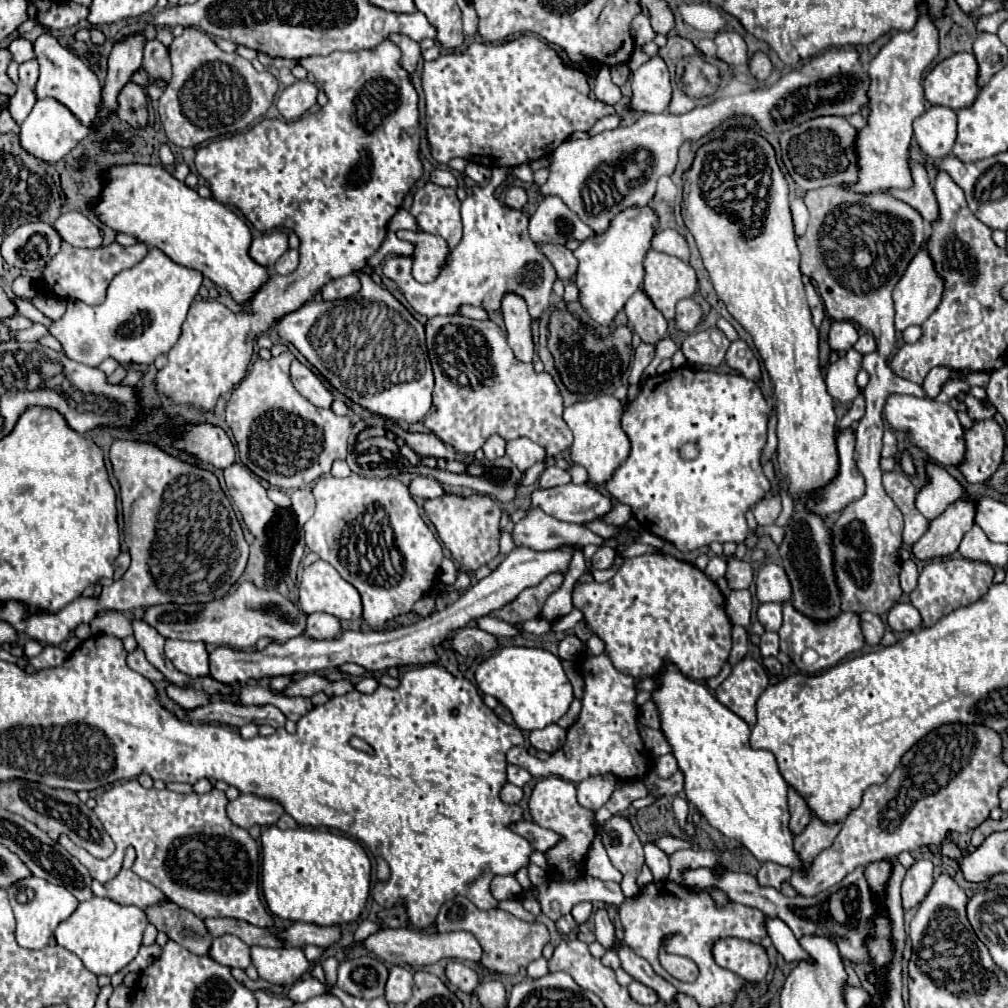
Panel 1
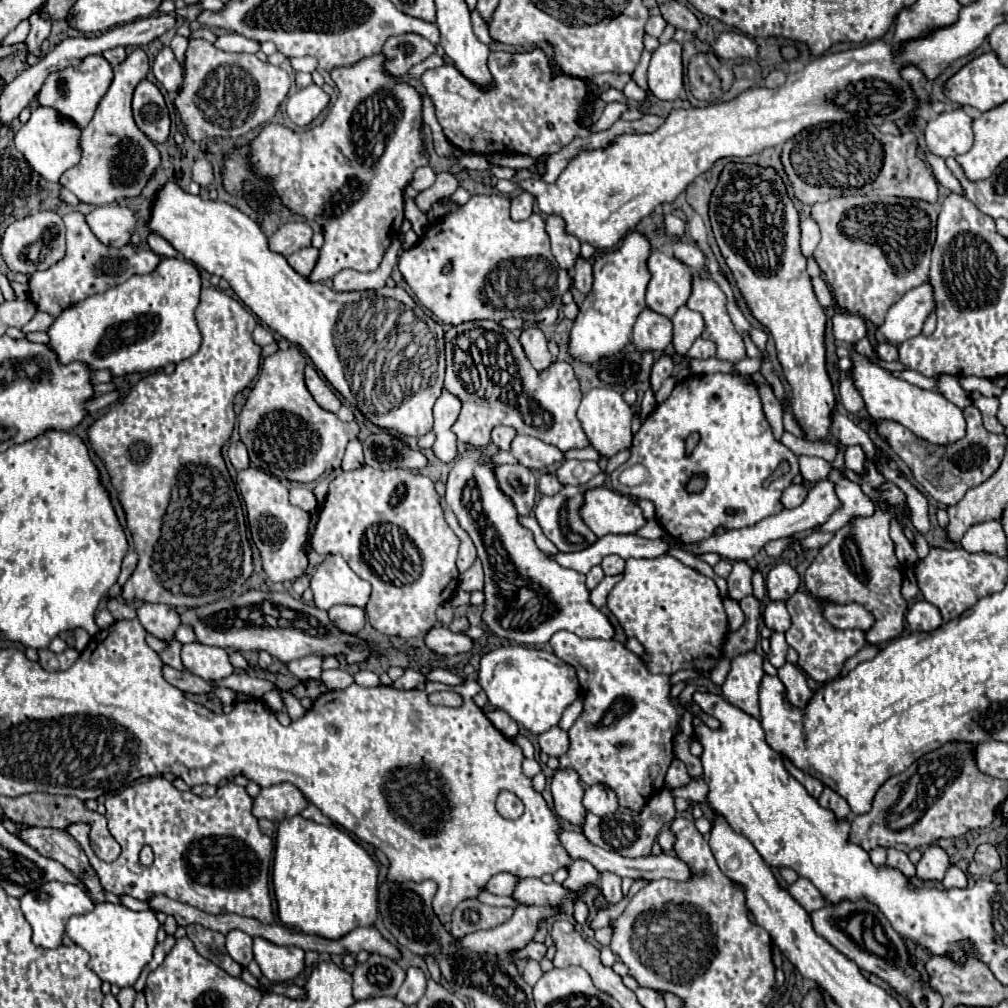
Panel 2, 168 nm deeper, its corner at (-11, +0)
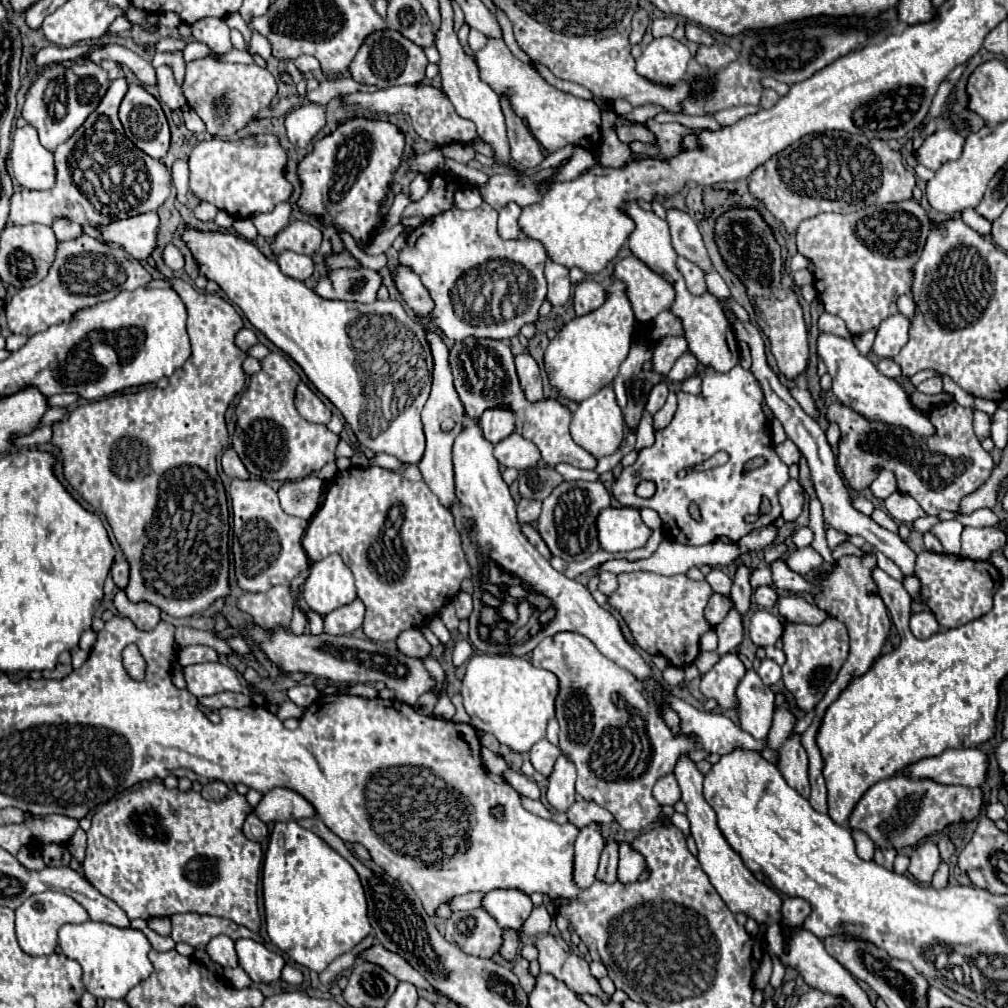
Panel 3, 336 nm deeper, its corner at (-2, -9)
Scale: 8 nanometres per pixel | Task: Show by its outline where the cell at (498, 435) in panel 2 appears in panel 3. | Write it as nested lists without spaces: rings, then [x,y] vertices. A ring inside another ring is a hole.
[[[493,407],[489,411],[485,411],[479,419],[483,435],[487,441],[491,441],[493,445],[499,443],[501,439],[505,439],[507,435],[511,435],[515,431],[515,419],[513,419],[513,411],[505,411],[505,407]]]

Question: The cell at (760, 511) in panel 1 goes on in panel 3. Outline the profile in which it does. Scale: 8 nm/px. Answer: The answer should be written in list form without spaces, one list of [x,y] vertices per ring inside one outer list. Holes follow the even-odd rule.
[[[789,479],[785,487],[779,491],[779,503],[783,507],[783,519],[785,521],[795,521],[801,515],[805,497],[803,497],[803,487],[799,479]]]

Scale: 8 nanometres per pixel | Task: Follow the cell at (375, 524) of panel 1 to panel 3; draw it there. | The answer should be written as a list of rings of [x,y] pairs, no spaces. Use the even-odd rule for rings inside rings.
[[[351,467],[339,471],[301,543],[311,561],[321,561],[331,553],[343,557],[355,577],[357,595],[367,607],[363,631],[373,641],[395,641],[405,629],[421,629],[459,593],[461,581],[471,577],[471,567],[465,559],[461,535],[455,529],[451,511],[439,503],[425,481],[413,483],[381,467]]]

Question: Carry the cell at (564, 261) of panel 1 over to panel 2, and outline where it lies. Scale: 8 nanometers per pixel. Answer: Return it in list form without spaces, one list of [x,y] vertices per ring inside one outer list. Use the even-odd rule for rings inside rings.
[[[578,256],[578,262],[574,262],[574,268],[572,268],[572,280],[574,280],[574,286],[588,294],[590,288],[592,288],[592,264],[590,260]]]

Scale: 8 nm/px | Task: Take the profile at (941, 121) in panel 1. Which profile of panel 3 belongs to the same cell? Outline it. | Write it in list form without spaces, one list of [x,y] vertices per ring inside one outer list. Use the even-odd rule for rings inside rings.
[[[937,129],[935,135],[925,137],[925,143],[917,149],[917,159],[931,171],[937,171],[949,161],[957,161],[963,151],[965,137],[951,129]]]

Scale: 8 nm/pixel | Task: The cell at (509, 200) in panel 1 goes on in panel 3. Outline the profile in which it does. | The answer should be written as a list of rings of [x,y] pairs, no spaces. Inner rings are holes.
[[[509,203],[499,211],[499,235],[503,239],[519,237],[519,225],[517,225],[519,215],[521,215],[521,207],[517,203]]]

